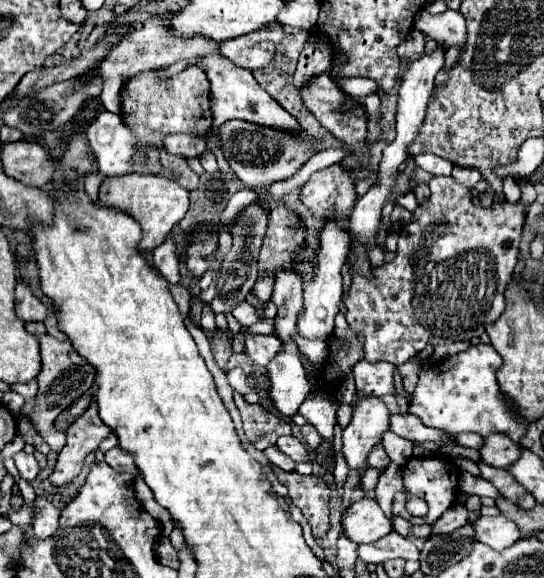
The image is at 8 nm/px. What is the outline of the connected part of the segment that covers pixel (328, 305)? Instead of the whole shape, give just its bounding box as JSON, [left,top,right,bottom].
[298,221,350,341]

